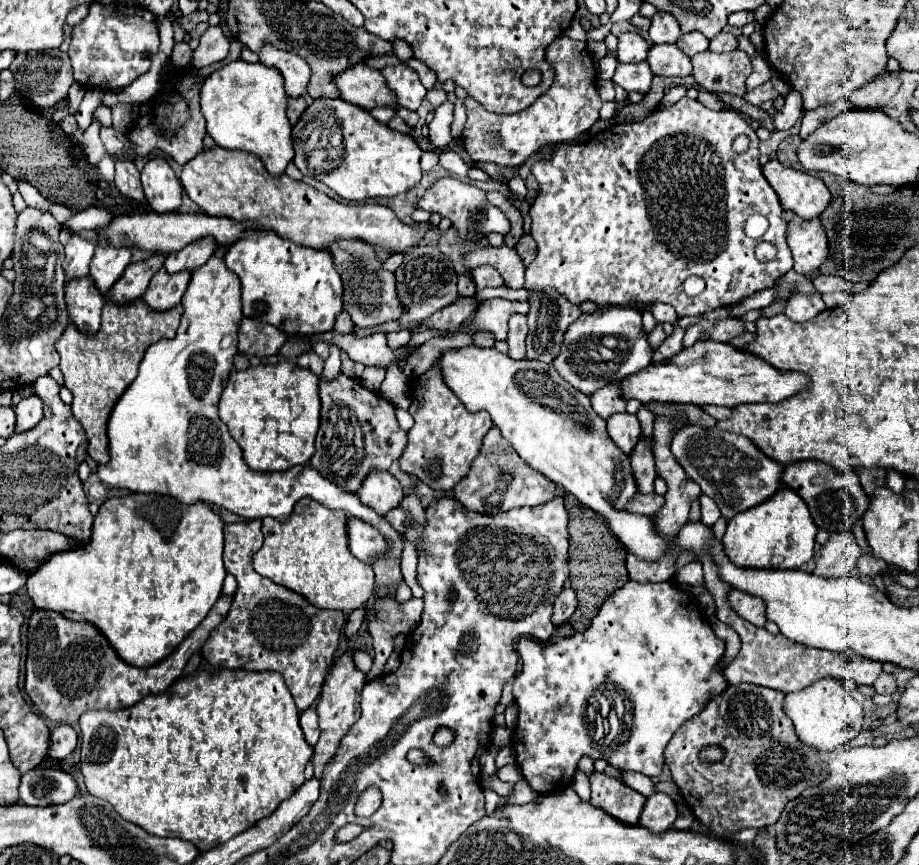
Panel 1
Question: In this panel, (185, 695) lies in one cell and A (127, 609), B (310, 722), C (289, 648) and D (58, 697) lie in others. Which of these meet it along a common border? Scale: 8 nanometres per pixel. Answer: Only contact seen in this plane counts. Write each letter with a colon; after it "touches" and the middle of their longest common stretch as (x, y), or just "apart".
A: apart
B: touches (302, 731)
C: touches (261, 671)
D: touches (133, 703)

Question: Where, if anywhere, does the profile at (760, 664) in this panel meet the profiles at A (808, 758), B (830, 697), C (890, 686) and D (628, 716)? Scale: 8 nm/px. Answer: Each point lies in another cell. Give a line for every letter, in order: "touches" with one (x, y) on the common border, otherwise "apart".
A: touches (758, 685)
B: touches (813, 683)
C: touches (876, 678)
D: touches (723, 677)

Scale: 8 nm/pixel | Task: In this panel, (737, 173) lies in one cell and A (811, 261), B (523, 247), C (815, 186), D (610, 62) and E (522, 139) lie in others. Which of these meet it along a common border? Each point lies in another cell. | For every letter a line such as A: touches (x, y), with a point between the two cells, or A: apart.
A: touches (789, 247)
B: touches (536, 248)
C: touches (772, 188)
D: apart
E: touches (562, 142)

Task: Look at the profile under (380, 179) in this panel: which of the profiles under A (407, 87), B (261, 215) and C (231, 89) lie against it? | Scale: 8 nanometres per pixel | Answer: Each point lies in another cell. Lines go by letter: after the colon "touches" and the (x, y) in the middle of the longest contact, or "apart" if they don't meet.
A: apart
B: touches (360, 201)
C: touches (292, 143)

